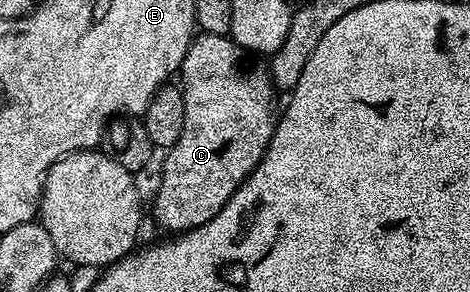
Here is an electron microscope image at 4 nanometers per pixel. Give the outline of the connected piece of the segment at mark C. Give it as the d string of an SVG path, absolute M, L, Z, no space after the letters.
M198 32L189 44L179 70L179 88L185 104L183 131L177 142L164 154L161 182L153 197L153 213L163 228L170 229L170 234L194 229L212 219L229 202L231 195L235 195L237 188L244 183L265 154L275 124L275 86L268 68L257 61L260 60L254 54L241 45L236 45L228 35Z

